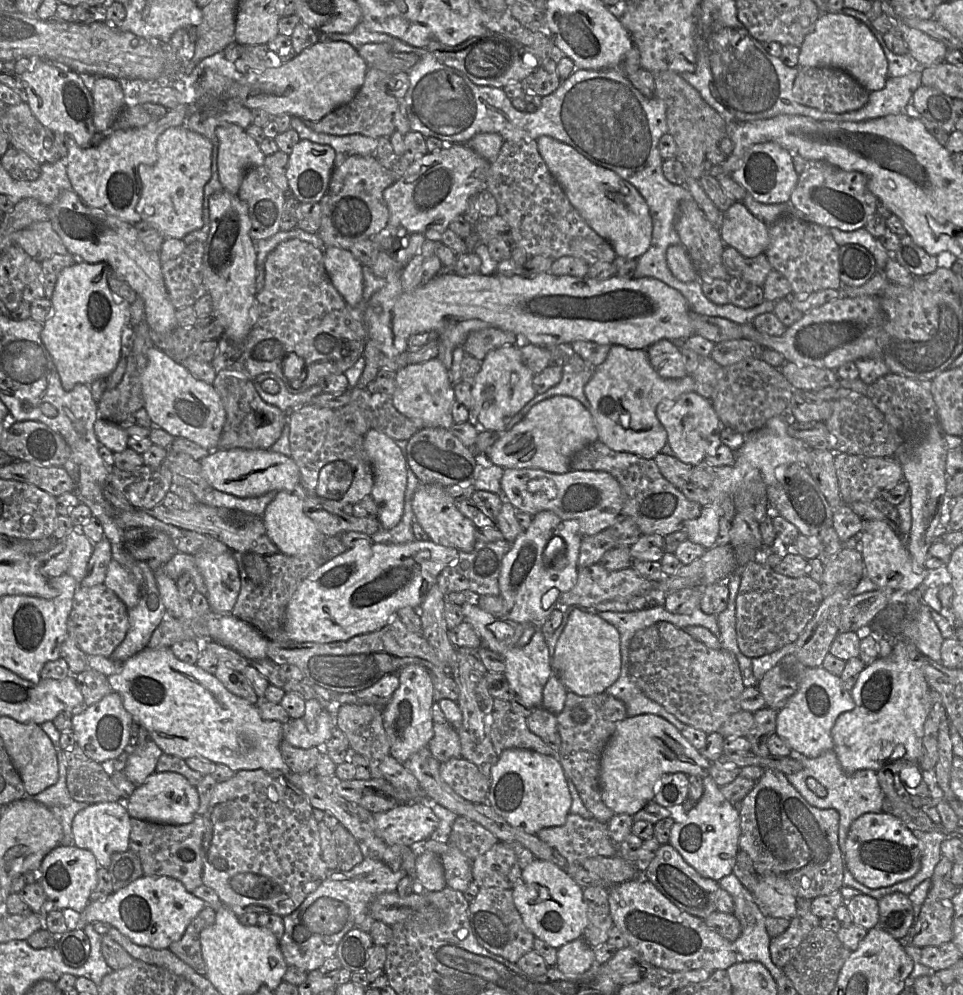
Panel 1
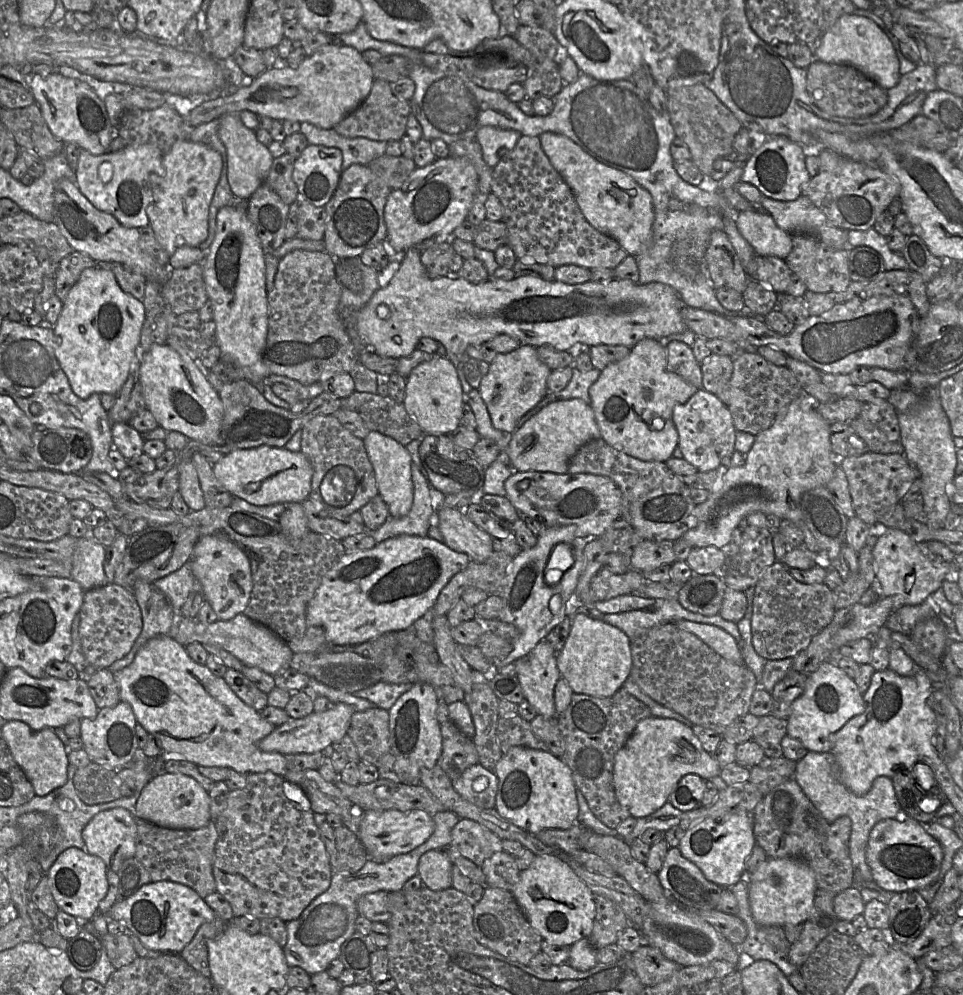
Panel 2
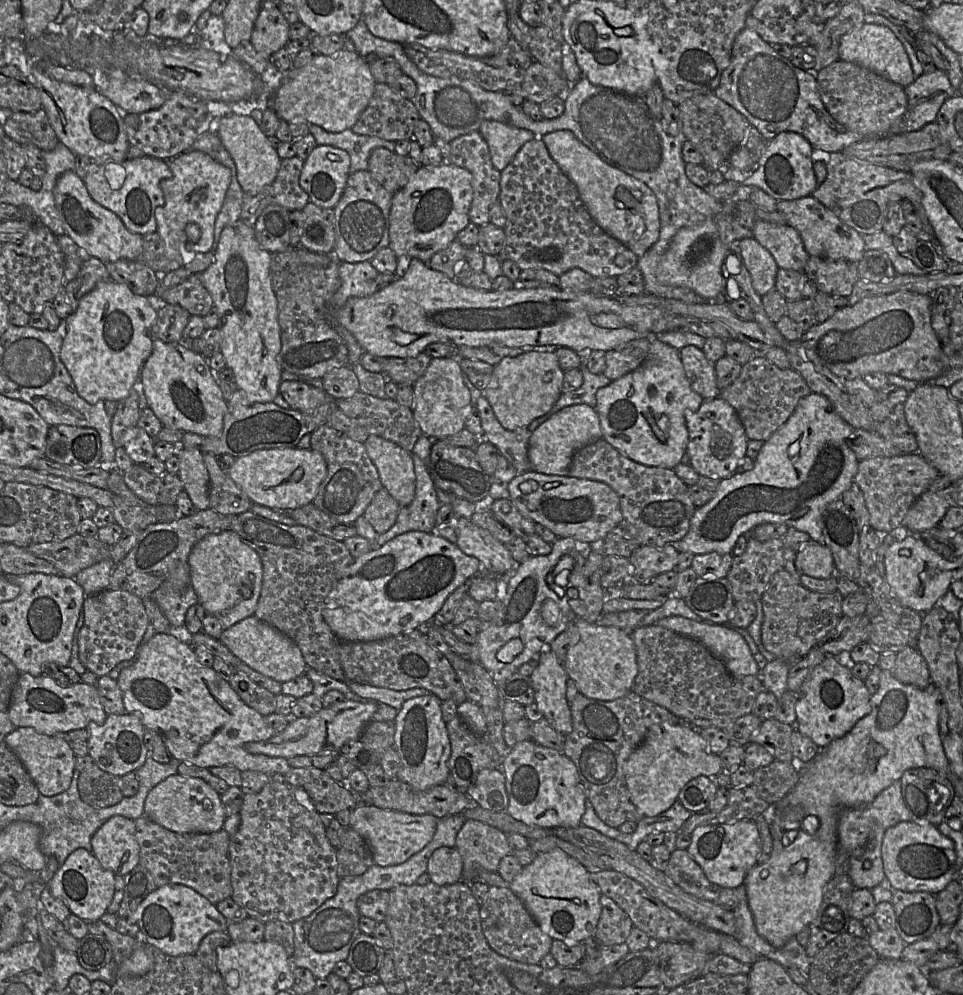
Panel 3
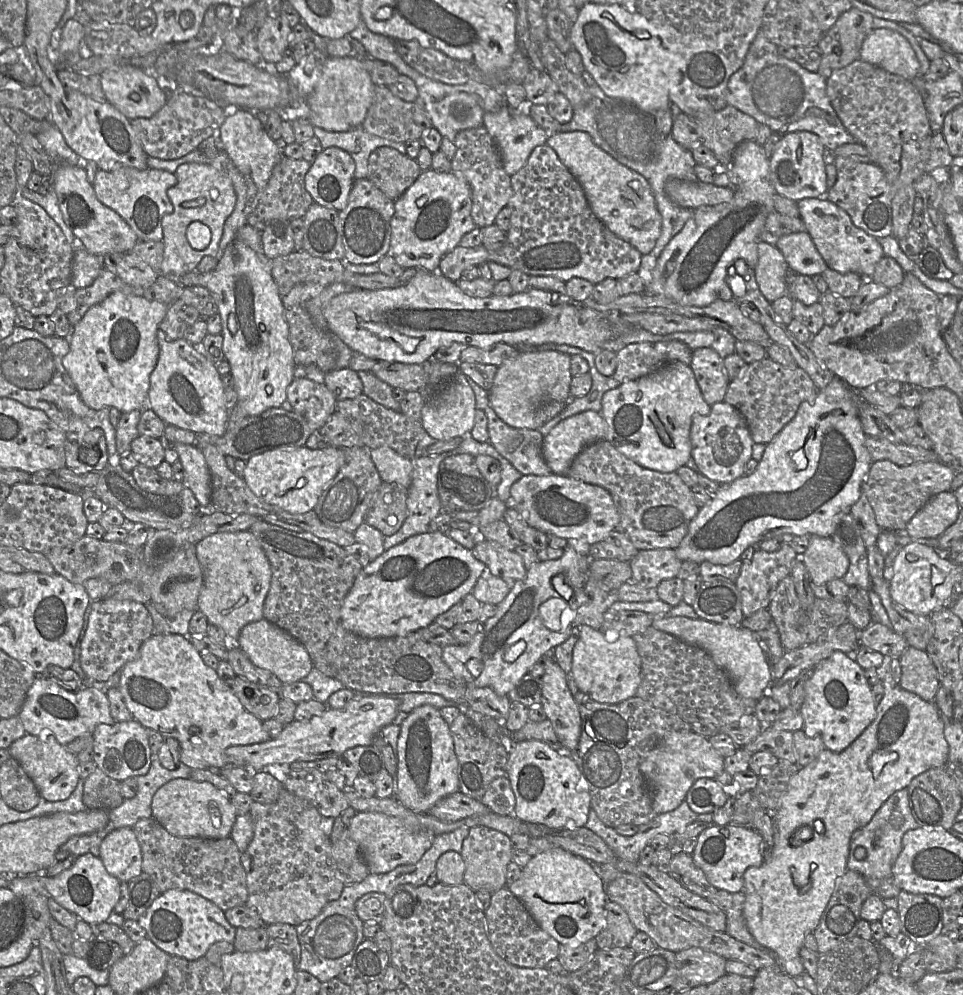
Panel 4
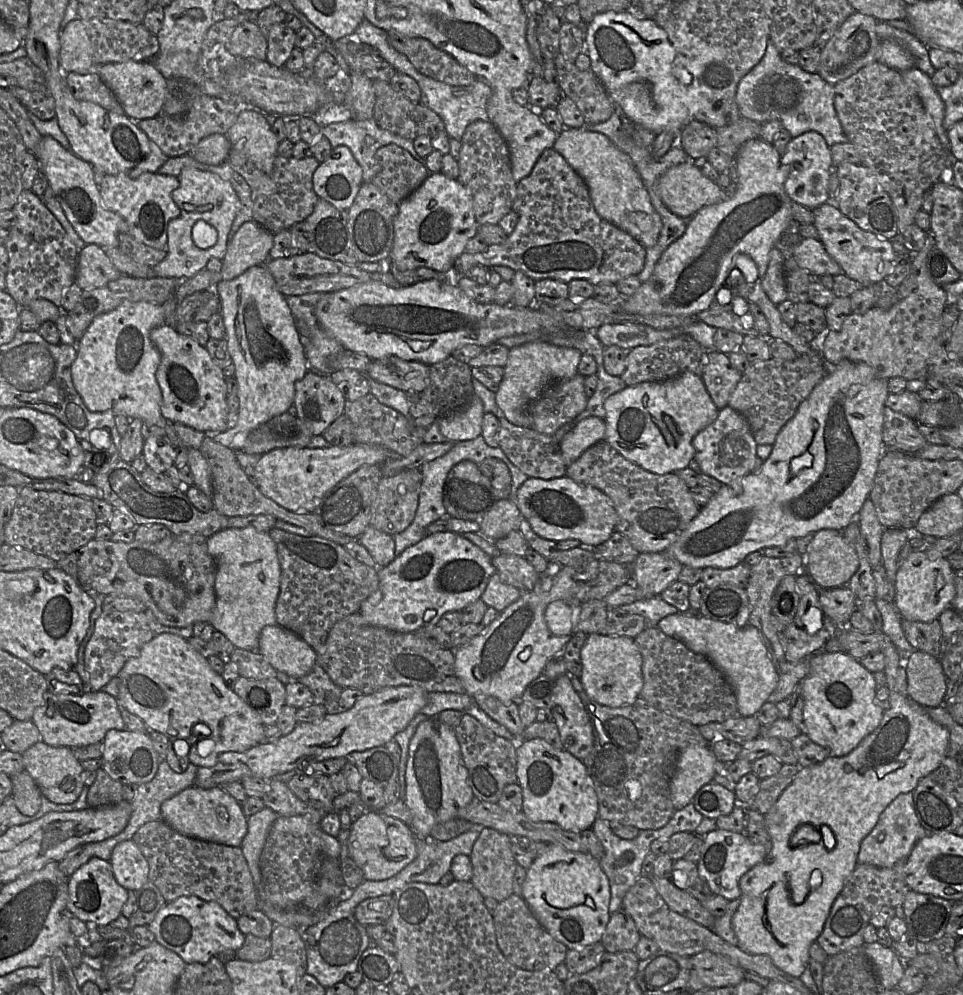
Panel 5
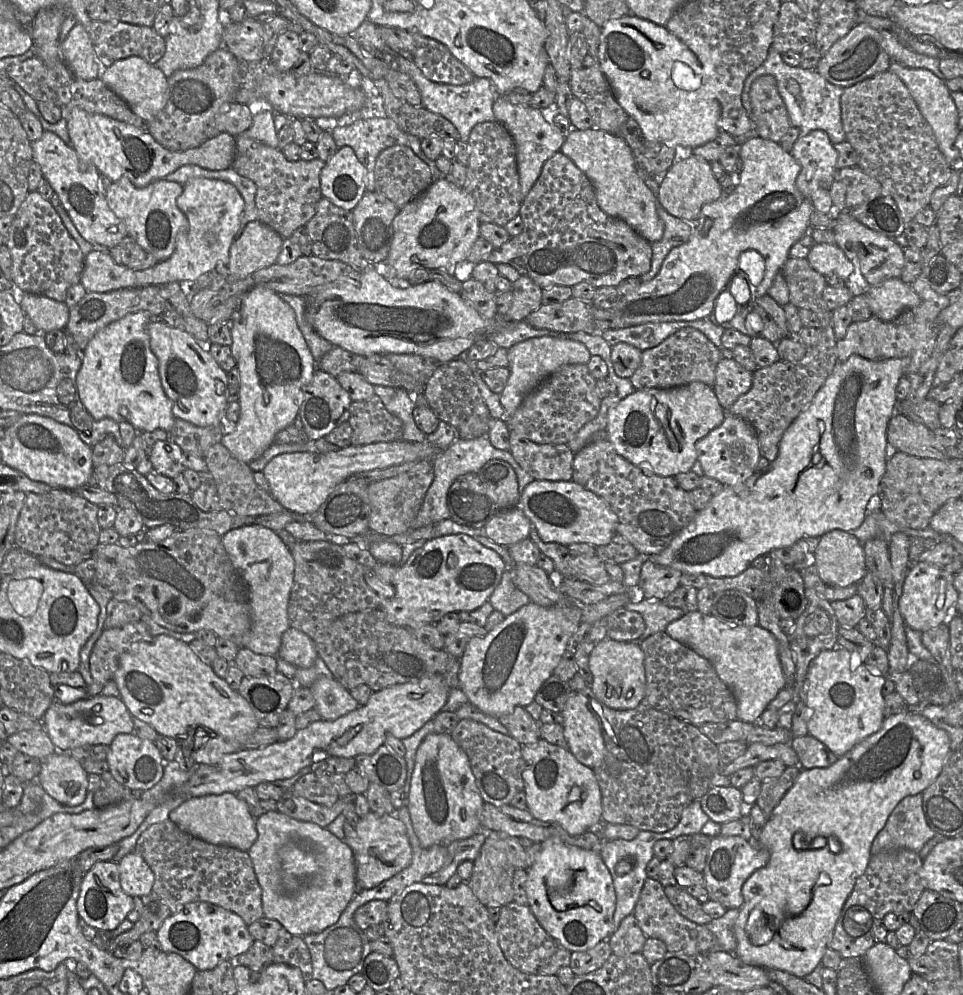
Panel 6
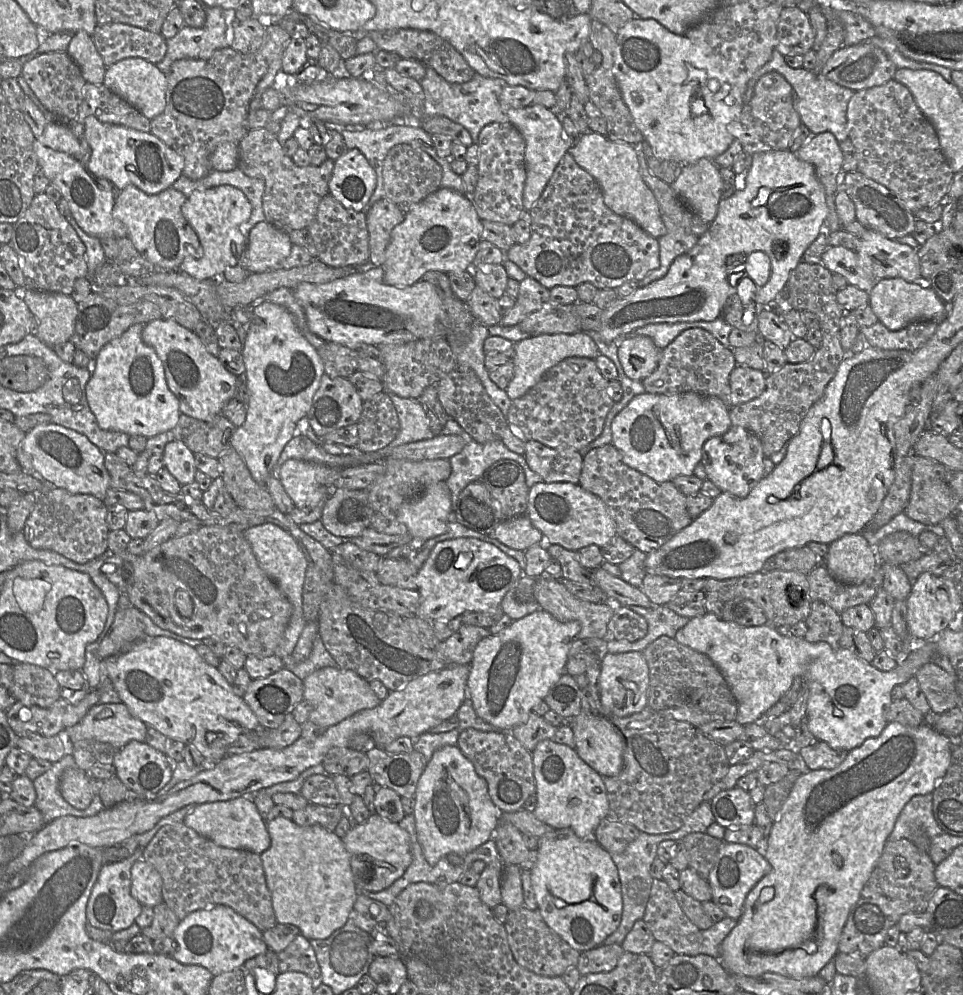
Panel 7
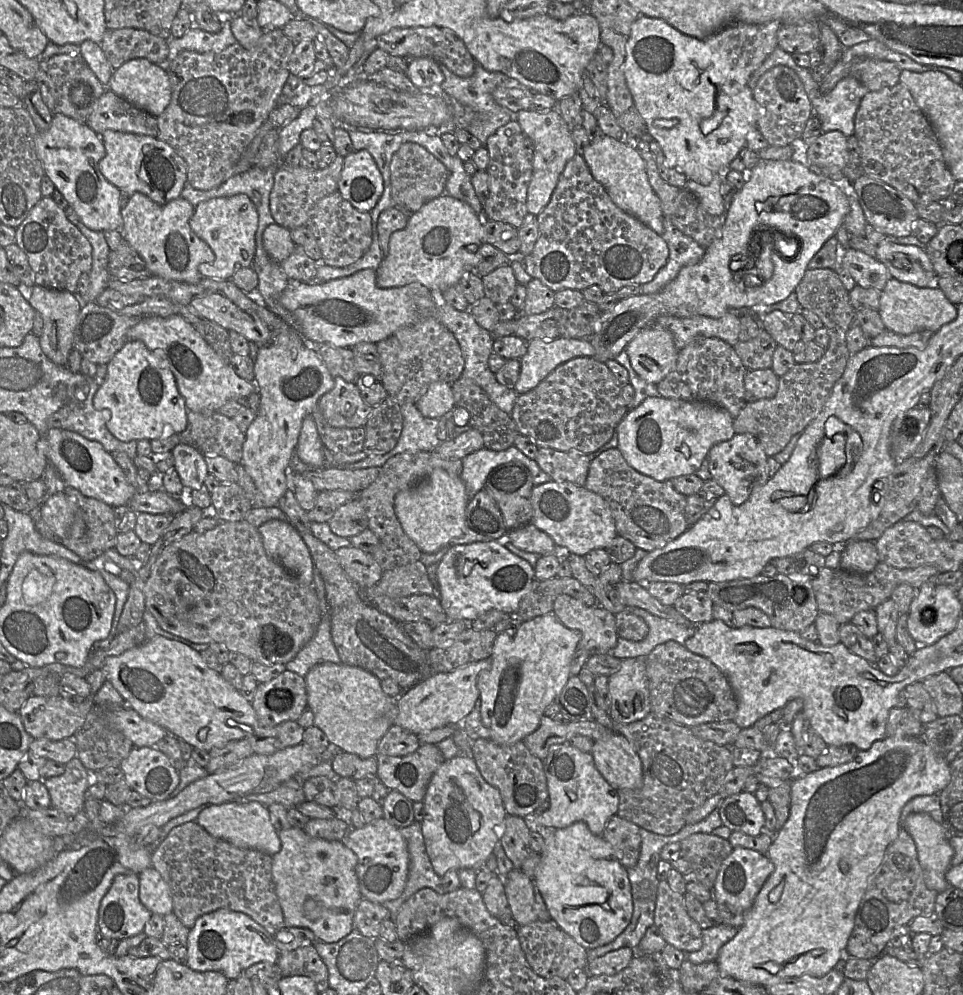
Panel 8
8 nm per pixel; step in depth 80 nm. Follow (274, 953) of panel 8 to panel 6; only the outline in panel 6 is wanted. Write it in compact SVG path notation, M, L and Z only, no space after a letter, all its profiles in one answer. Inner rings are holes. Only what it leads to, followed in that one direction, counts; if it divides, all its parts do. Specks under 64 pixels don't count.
M203 901L187 903L172 913L156 931L156 935L160 949L179 954L198 971L211 970L223 961L236 958L245 953L255 940L239 915Z

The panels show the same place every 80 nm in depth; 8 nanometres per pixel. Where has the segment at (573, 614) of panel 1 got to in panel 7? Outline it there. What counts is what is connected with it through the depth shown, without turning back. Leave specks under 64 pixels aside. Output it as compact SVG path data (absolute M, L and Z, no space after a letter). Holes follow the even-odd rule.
M633 651L600 655L599 694L602 705L618 717L630 716L642 711L647 705L649 687L648 665L642 652Z

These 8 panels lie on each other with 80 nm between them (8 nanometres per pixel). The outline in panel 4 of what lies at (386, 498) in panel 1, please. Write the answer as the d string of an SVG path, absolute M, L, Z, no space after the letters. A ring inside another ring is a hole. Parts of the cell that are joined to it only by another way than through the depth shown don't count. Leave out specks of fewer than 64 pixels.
M387 446L370 449L370 456L383 482L408 489L412 483L413 459L399 455Z

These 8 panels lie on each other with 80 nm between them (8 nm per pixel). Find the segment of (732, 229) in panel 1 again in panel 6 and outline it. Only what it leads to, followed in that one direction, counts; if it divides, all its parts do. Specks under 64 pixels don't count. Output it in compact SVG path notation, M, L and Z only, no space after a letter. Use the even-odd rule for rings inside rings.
M814 243L807 255L813 269L824 276L835 274L842 278L854 294L865 293L867 283L856 276L855 266L835 244Z

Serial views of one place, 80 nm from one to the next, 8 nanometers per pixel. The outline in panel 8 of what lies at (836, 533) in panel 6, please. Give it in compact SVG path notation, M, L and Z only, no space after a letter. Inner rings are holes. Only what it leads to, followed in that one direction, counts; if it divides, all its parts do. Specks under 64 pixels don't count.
M848 541L841 547L840 569L854 573L868 573L879 563L874 541Z

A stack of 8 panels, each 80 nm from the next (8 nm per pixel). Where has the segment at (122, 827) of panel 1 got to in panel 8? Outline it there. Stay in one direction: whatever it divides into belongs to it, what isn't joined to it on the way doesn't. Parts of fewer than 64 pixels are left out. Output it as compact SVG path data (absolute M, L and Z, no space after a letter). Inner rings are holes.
M154 867L140 872L138 879L140 901L151 914L164 917L173 913L170 887Z

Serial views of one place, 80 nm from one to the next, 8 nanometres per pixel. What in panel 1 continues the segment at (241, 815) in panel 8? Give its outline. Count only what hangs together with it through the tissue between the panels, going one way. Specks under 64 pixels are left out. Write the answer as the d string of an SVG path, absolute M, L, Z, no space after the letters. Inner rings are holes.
M176 772L151 774L143 784L136 787L127 802L127 811L132 818L162 824L184 825L191 823L199 809L198 791L184 776Z

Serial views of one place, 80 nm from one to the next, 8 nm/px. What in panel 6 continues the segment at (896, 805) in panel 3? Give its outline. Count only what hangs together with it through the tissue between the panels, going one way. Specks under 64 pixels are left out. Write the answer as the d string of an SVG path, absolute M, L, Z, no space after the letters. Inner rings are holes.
M922 793L903 798L889 815L871 845L871 854L906 848L917 853L937 834L928 826Z

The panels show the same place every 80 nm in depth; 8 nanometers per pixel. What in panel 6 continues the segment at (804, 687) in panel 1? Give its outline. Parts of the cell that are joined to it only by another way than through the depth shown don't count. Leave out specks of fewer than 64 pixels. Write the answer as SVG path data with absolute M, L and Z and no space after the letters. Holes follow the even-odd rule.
M838 645L821 651L811 661L807 679L805 705L808 708L808 735L822 742L838 757L882 727L886 677L876 674L850 651Z

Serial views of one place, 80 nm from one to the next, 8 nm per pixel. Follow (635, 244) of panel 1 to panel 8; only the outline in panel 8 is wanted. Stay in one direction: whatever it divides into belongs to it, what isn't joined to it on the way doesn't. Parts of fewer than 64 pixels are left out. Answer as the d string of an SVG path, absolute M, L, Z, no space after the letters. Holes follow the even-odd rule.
M592 135L591 143L582 150L581 155L594 179L604 187L619 209L634 216L656 234L663 234L660 201L649 183L643 159L632 146L624 140L616 140L606 135Z

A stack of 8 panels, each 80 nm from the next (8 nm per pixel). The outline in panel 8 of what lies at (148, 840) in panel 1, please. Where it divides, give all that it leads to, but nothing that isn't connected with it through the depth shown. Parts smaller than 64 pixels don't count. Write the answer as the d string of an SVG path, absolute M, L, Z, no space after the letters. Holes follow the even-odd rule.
M187 822L174 827L155 846L151 862L170 887L173 913L188 929L200 916L220 908L248 915L272 936L285 927L283 911L275 893L270 855L240 849L211 836L196 822Z

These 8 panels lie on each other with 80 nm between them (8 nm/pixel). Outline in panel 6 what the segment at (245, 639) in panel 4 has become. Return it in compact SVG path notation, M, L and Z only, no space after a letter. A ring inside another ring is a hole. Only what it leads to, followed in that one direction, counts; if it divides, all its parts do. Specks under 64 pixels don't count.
M289 628L282 635L277 657L297 668L309 668L318 655L315 644L308 635Z

